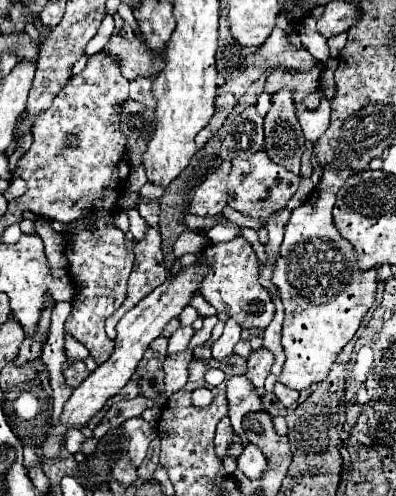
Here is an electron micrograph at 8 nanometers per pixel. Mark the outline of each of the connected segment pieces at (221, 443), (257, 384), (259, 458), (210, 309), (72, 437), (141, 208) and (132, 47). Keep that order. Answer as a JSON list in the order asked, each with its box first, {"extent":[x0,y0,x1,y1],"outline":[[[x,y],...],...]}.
[{"extent":[214,416,232,458],"outline":[[[224,416],[216,428],[216,440],[214,440],[214,446],[216,446],[216,456],[218,458],[224,458],[226,456],[226,446],[230,444],[230,438],[232,438],[232,426],[230,426],[230,420],[228,416]]]},{"extent":[246,348,274,396],"outline":[[[260,348],[260,350],[254,350],[248,358],[248,364],[246,364],[246,378],[254,384],[254,392],[258,396],[264,394],[264,380],[266,376],[270,374],[270,366],[274,364],[274,356],[266,350],[266,348]]]},{"extent":[238,442,268,480],"outline":[[[248,442],[242,450],[242,454],[238,456],[238,468],[250,478],[250,480],[260,480],[264,474],[264,468],[268,466],[268,458],[264,456],[264,452]]]},{"extent":[190,292,216,318],"outline":[[[198,292],[192,296],[190,306],[194,306],[194,308],[198,310],[198,314],[200,314],[200,316],[204,316],[204,318],[206,318],[206,316],[216,314],[216,308],[214,308],[214,306],[210,306],[210,304],[208,304],[208,302],[206,302],[206,300],[204,300],[204,298],[198,294]]]},{"extent":[64,430,84,454],"outline":[[[68,430],[68,432],[66,432],[64,448],[66,448],[70,454],[76,454],[82,442],[84,442],[84,434],[82,434],[80,430]]]},{"extent":[138,202,160,228],"outline":[[[140,202],[140,204],[138,204],[138,212],[142,214],[142,218],[144,218],[150,226],[158,228],[158,222],[160,222],[160,206],[158,206],[156,202]]]},{"extent":[102,34,162,80],"outline":[[[114,34],[102,52],[108,56],[116,56],[120,72],[128,80],[136,76],[150,76],[150,74],[154,76],[158,74],[158,70],[162,70],[162,56],[158,58],[148,56],[148,52],[142,48],[142,42],[138,38],[134,38],[132,42],[120,34],[118,36]]]}]

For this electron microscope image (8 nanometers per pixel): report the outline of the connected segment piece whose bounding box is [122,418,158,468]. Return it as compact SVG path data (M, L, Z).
M128 418L122 428L130 434L130 446L128 446L128 458L130 464L134 468L138 468L142 464L142 460L146 458L146 450L152 438L156 438L156 430L152 428L152 424L148 424L144 418Z

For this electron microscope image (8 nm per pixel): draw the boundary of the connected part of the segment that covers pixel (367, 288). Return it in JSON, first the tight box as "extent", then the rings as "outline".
{"extent":[272,170,376,390],"outline":[[[324,170],[320,184],[302,206],[292,210],[284,226],[284,242],[272,280],[286,310],[282,326],[286,362],[278,376],[278,382],[286,388],[306,390],[310,384],[324,380],[338,352],[352,340],[360,320],[374,302],[376,270],[360,270],[356,266],[354,248],[334,230],[332,222],[336,192],[350,174],[350,170]]]}

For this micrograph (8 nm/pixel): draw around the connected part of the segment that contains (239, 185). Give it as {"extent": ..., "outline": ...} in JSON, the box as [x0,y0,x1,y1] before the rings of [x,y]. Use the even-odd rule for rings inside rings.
{"extent":[226,152,300,222],"outline":[[[256,152],[248,160],[232,160],[232,170],[226,180],[228,206],[238,210],[244,216],[250,216],[250,218],[256,218],[258,222],[264,222],[272,214],[280,212],[286,206],[286,202],[296,194],[298,182],[300,182],[300,176],[274,164],[266,156],[266,152]]]}

